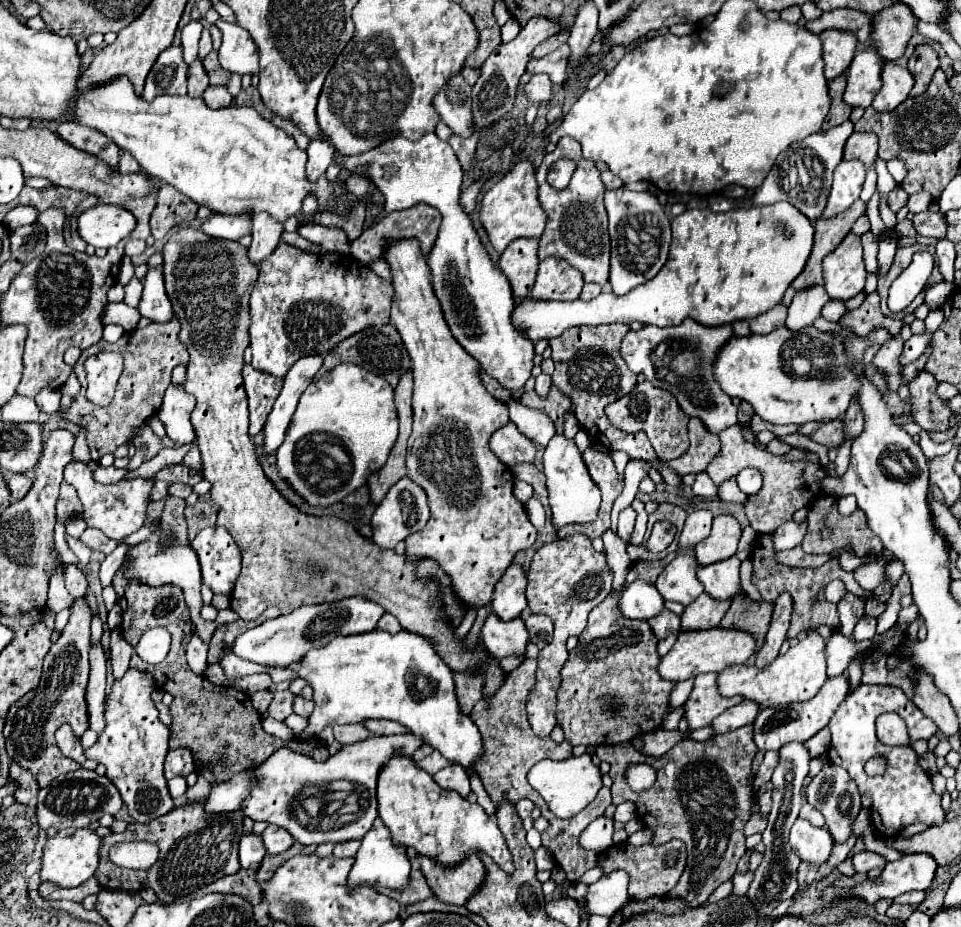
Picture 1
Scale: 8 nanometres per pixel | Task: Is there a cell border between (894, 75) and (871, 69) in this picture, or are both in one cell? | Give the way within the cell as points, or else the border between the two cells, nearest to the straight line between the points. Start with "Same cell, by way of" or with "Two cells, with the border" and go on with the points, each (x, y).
Two cells, with the border (871, 107), (871, 104), (873, 103), (875, 96), (881, 91), (883, 85), (881, 72), (883, 71), (883, 66), (886, 64), (886, 61)

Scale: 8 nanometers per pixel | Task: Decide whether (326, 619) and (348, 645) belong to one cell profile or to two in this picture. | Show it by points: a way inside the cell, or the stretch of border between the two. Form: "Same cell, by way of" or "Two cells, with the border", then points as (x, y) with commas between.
Two cells, with the border (293, 668), (294, 665), (299, 665), (301, 660), (311, 650), (323, 648), (323, 646), (328, 645), (336, 637), (357, 635), (376, 629)

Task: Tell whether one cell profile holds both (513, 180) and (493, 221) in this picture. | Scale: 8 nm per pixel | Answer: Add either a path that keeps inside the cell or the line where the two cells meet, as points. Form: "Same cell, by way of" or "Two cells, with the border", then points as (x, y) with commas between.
Same cell, by way of (493, 216)

